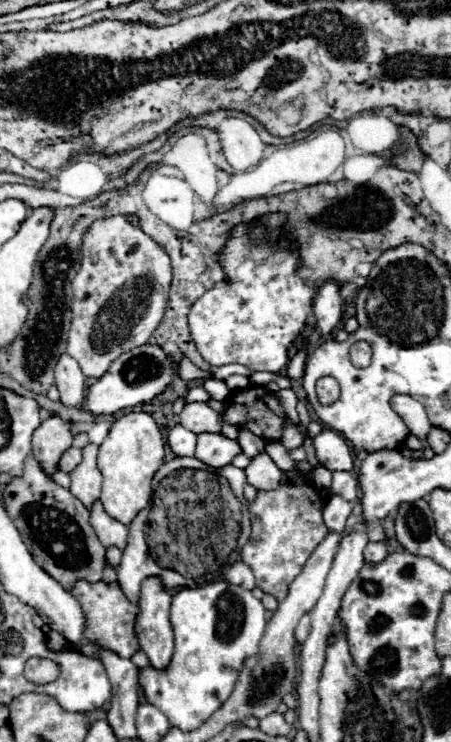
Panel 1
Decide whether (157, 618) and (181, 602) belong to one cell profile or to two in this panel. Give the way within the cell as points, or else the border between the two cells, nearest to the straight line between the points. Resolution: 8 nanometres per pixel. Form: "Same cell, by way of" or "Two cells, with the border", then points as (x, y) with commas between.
Two cells, with the border (149, 665), (153, 666), (156, 670), (165, 670), (168, 669), (169, 663), (172, 661), (175, 646), (172, 623), (169, 619), (172, 592)

